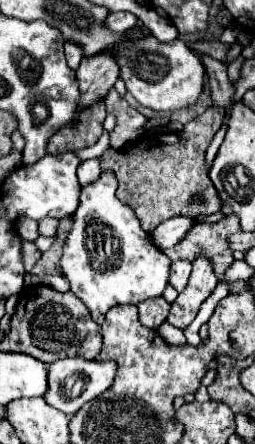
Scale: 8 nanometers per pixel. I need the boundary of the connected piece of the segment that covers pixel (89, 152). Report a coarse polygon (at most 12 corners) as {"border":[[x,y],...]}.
{"border":[[103,130],[98,142],[75,151],[82,160],[100,157],[110,147],[109,132]]}

